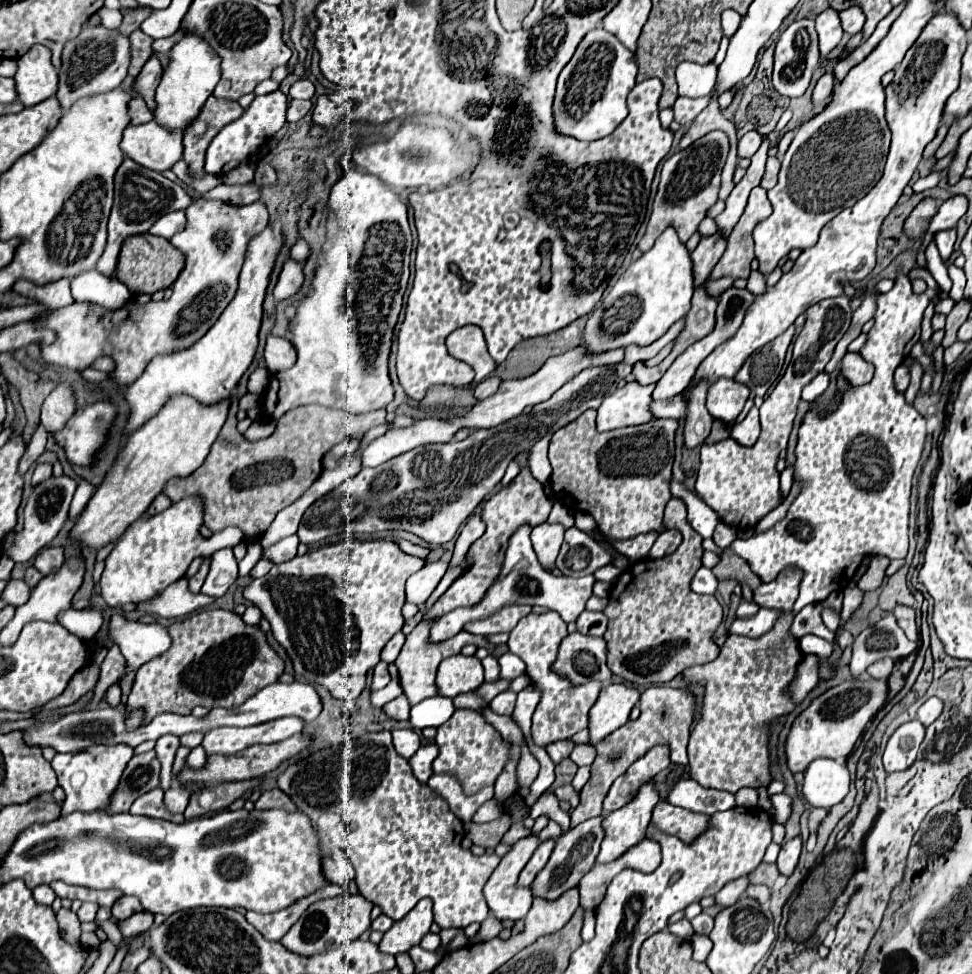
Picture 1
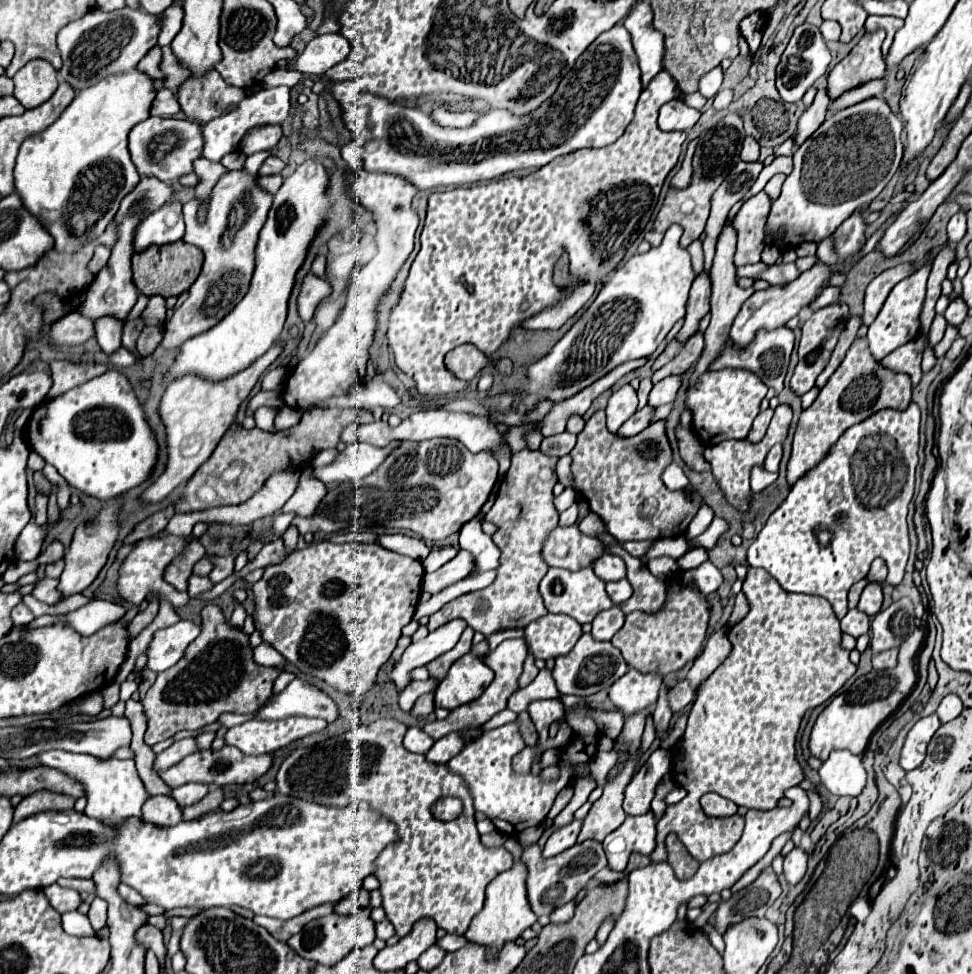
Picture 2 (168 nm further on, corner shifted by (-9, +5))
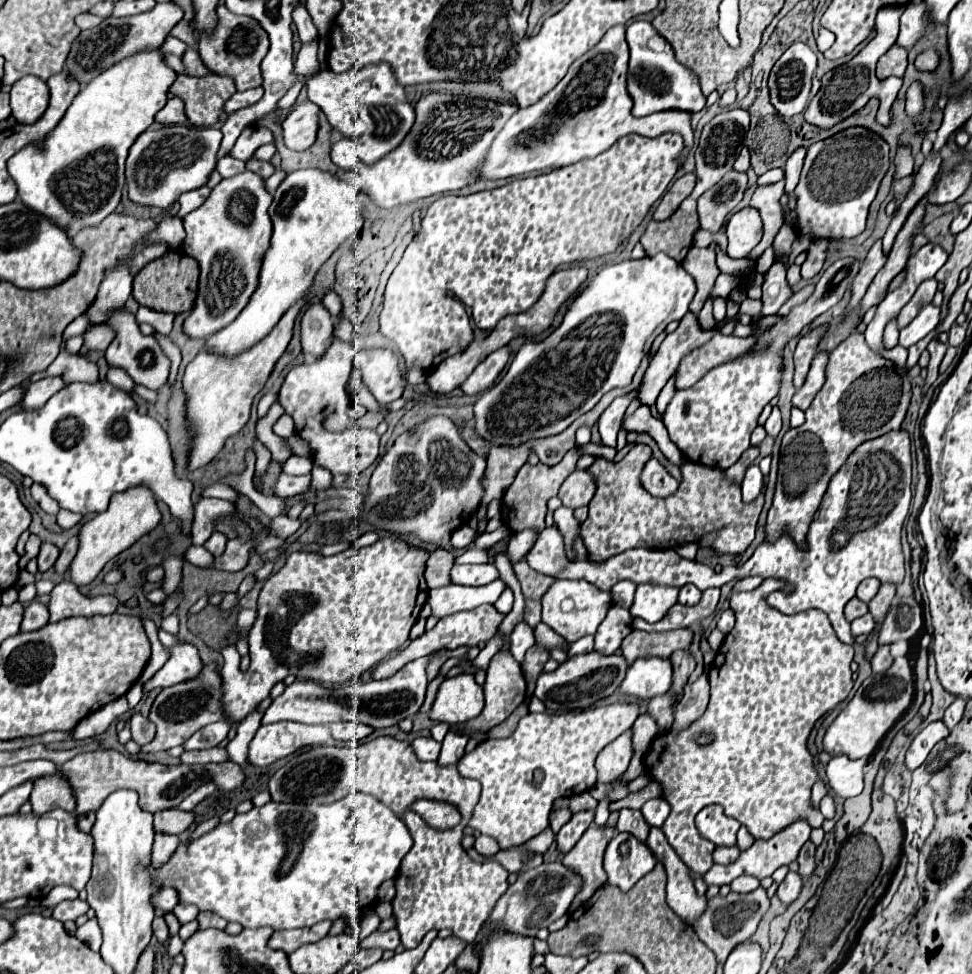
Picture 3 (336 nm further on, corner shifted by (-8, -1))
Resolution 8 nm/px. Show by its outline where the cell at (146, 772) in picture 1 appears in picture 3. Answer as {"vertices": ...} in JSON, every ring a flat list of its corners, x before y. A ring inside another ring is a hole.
{"vertices":[[211,747,211,749,201,749,201,751,183,751,179,761,187,763,187,765,193,765,193,763,223,763,223,761,227,761,227,753,221,747]]}

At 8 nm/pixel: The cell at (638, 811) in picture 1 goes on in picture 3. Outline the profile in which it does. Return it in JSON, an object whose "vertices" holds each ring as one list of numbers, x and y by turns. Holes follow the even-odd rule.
{"vertices":[[617,833,605,851,607,883,629,891,643,875,653,871,657,859,645,841,629,833]]}

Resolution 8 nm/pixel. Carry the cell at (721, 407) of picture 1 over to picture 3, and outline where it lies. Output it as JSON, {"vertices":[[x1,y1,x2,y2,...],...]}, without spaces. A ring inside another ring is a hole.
{"vertices":[[853,257,835,259,821,273,819,283,815,285,815,293,803,305,795,307,789,315,785,315,783,321,769,327,769,331,759,337,761,347,757,347,753,355,745,355,745,359,725,363,723,367,709,371,693,387,675,393,663,415,663,423,669,431,671,441,683,451,689,461,727,469,741,457,741,453,749,447,749,435,757,427,759,413,779,391,783,347,805,325,809,325,815,317,829,311,843,299,843,293,859,273,859,267,861,261]]}

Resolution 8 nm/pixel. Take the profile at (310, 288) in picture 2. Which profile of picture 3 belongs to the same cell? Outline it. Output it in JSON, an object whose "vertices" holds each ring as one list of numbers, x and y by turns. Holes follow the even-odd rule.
{"vertices":[[313,303,307,307,301,319,301,345,305,355,321,357,333,333,331,313,323,303]]}

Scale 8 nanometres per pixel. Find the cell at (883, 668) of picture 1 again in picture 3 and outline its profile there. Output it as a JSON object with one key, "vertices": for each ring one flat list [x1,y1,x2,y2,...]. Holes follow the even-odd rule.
{"vertices":[[889,645,879,647,877,653,875,653,873,659,871,659,873,673,883,673,883,671,887,671,891,665,893,665,893,657,891,657,891,653,889,653]]}

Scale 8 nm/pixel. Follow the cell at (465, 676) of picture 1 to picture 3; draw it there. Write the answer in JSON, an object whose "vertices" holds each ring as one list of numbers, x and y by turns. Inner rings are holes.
{"vertices":[[459,673,441,683,429,717,449,725,465,723,481,713,483,697,483,687,475,681,475,675]]}

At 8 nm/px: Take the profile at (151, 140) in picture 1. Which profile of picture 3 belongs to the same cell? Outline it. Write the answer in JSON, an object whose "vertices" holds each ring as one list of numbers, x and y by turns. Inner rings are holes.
{"vertices":[[169,125,157,131,147,129,133,143,127,157,127,191,129,199,147,205,167,209,173,205,181,193,197,189,207,183,209,173,217,163,217,147,221,143,221,131,215,127,185,127]]}

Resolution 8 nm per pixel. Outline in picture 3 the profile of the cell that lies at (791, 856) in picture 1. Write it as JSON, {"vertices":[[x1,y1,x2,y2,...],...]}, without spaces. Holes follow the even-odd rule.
{"vertices":[[789,871,789,873,787,873,787,877,783,879,783,883,779,883,779,889,777,889,779,899,781,899,785,905,793,903,793,901,797,899,799,891,801,891,801,885,803,885,801,875,799,875,799,873,795,873,795,871]]}

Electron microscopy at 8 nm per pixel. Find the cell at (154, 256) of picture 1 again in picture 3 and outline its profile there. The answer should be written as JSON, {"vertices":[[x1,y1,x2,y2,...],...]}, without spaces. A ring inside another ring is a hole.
{"vertices":[[171,249,159,259,149,261,133,281,133,297,139,305,145,305,155,311,171,311,181,313,193,307,197,297,197,277,199,277,199,263,191,259,187,253,179,249]]}

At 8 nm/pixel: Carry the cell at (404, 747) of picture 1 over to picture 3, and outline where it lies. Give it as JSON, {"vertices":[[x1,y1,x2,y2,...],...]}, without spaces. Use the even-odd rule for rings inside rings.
{"vertices":[[417,737,411,745,419,761,437,761,441,743,437,743,433,737]]}

